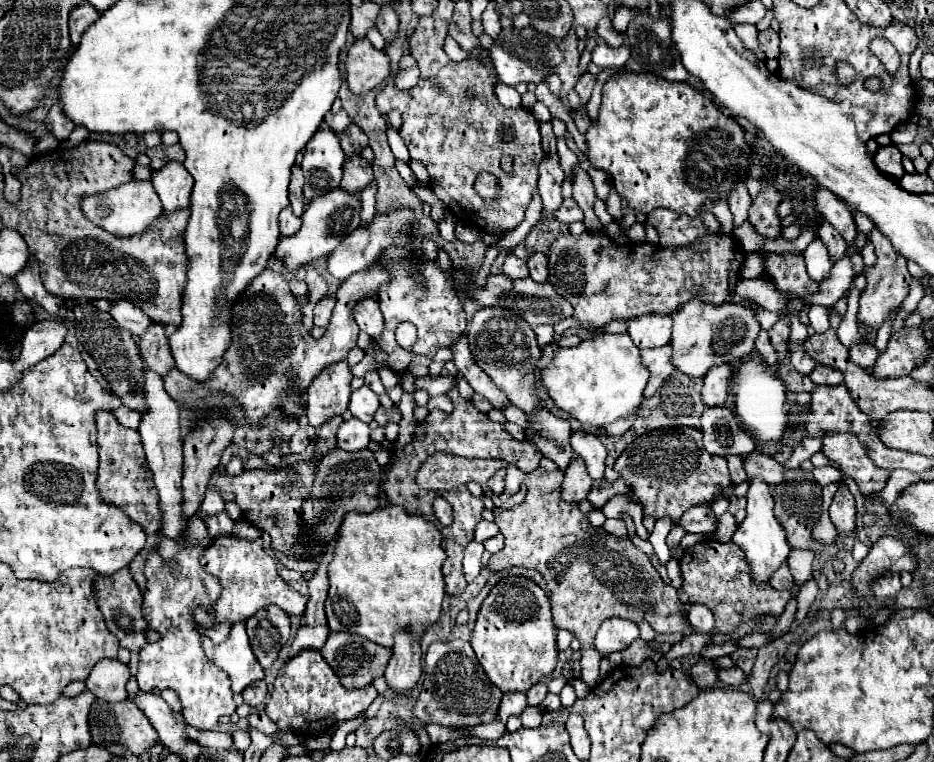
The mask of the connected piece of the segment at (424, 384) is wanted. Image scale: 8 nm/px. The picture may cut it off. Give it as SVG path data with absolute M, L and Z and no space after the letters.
M416 376L414 380L414 388L416 390L426 390L430 396L434 394L446 394L452 386L456 384L456 380L452 376L438 376L438 378L432 378L432 376Z

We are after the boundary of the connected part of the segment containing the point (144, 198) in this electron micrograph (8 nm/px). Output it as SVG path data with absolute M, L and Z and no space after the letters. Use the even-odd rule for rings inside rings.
M126 182L118 188L112 188L104 194L92 194L80 200L82 212L90 222L96 222L96 226L104 228L106 232L124 238L124 236L136 236L142 234L160 214L160 198L152 186L152 182Z

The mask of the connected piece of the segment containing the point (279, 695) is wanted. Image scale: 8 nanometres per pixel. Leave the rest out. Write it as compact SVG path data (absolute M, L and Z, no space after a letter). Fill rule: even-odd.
M306 648L298 652L294 658L290 658L278 672L278 678L274 682L272 696L264 708L268 718L278 726L276 734L282 734L286 730L312 736L332 730L332 726L340 720L356 718L360 712L364 712L372 700L376 698L374 686L368 686L364 690L346 690L328 662L322 658L320 650Z

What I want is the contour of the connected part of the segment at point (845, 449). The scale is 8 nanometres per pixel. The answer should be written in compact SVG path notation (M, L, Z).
M828 432L822 436L822 452L838 462L840 470L848 474L860 488L862 494L870 494L872 490L882 490L890 476L890 470L876 466L868 458L868 446L860 442L856 434L840 434Z

